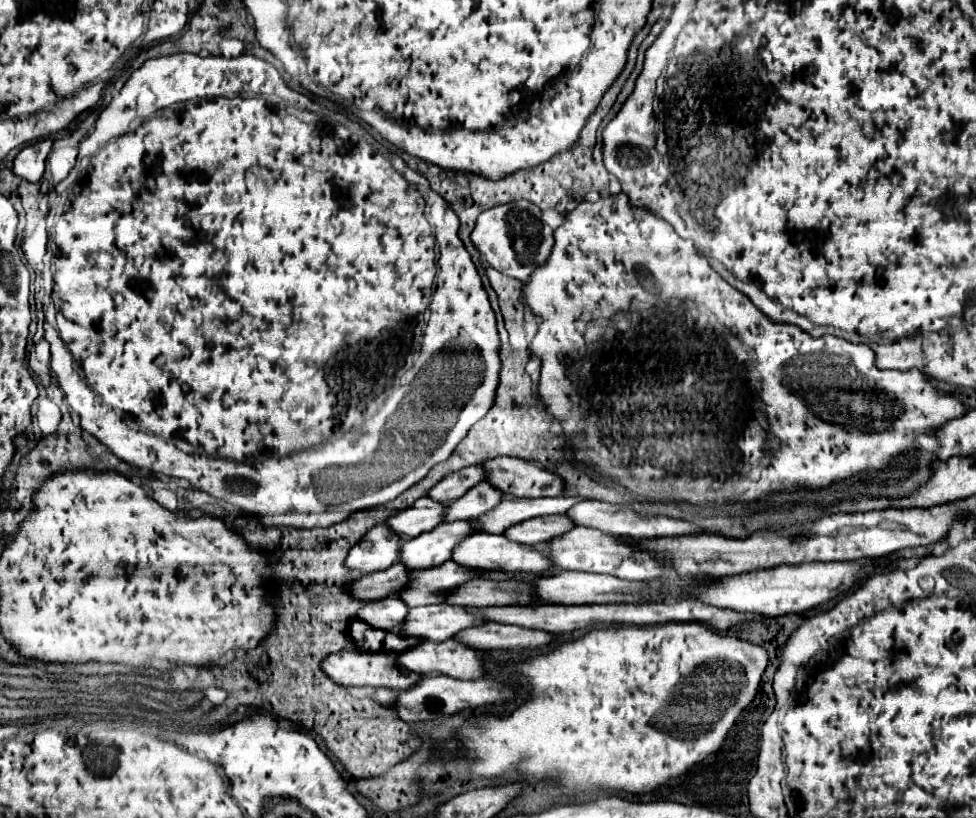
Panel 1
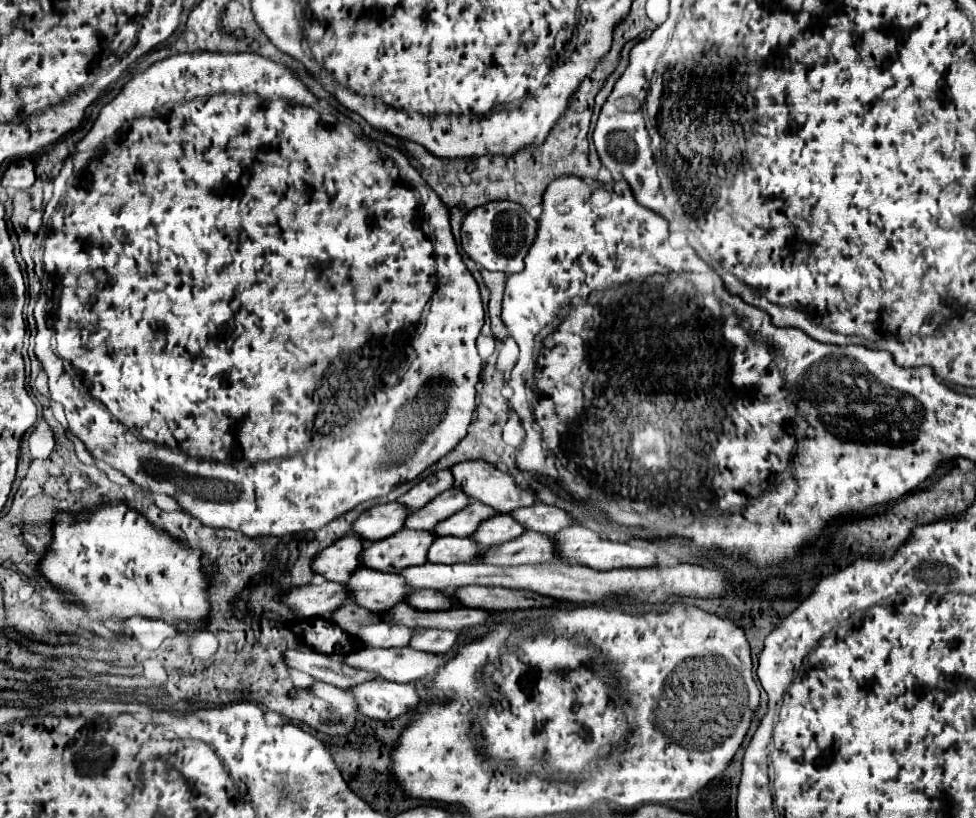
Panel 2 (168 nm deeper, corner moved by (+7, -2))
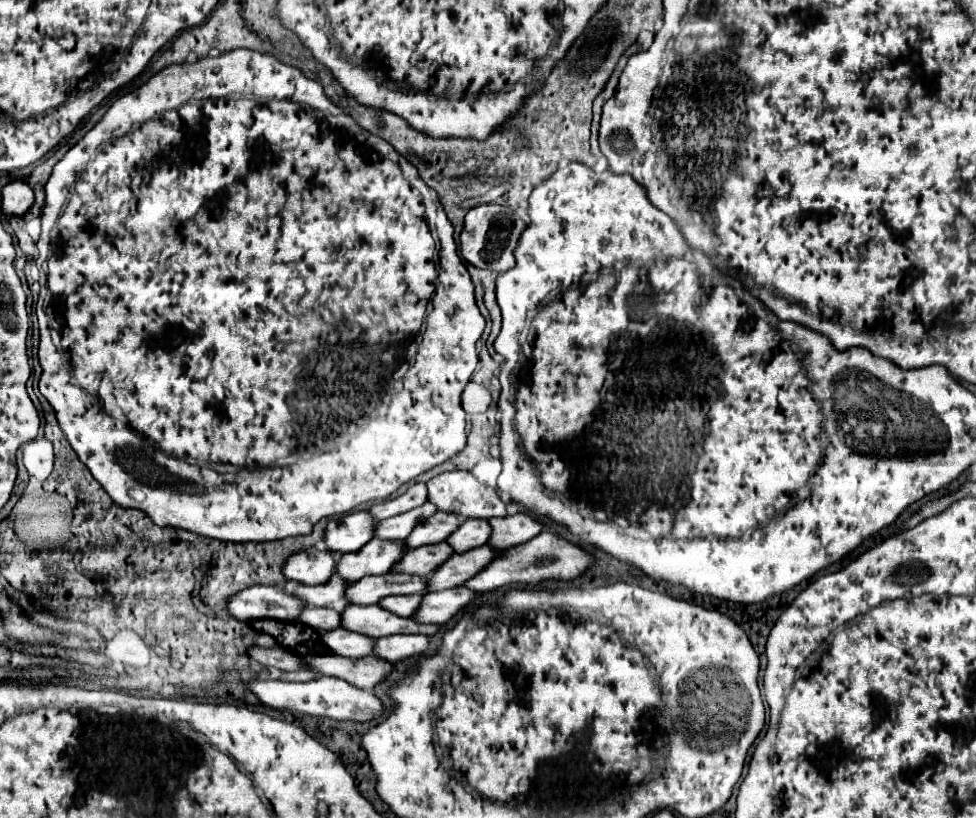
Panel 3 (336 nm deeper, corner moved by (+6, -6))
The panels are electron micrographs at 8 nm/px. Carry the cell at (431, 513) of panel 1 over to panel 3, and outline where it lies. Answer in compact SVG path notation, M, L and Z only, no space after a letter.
M368 512L348 514L340 520L330 520L324 530L324 544L330 552L354 552L372 540L374 520Z

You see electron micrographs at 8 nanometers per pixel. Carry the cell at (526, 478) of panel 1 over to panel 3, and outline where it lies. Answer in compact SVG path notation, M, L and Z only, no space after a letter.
M462 470L444 472L428 480L426 486L428 486L428 500L442 512L452 512L464 518L484 518L484 520L492 516L506 516L506 504L498 498L496 490L478 482L470 472L462 472Z

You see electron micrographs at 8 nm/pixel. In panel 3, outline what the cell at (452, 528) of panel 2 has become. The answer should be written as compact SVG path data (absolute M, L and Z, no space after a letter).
M436 512L434 516L420 522L408 534L408 538L404 538L404 544L406 544L406 548L420 548L426 544L438 544L438 542L446 540L446 534L454 532L460 522L462 522L462 518L454 518L454 514Z

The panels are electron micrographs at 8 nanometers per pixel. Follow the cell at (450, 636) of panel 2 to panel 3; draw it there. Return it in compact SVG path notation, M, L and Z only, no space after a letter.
M392 634L386 638L378 638L374 640L374 648L372 654L388 660L388 662L396 662L402 658L412 658L412 656L422 656L428 648L428 638L420 636L420 634Z

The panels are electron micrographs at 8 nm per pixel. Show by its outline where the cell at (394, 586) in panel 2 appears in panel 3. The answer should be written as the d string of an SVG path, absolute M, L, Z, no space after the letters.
M332 574L326 584L300 586L292 592L292 596L304 600L308 606L324 606L324 608L342 612L346 606L350 606L350 604L346 604L346 598L342 598L342 590L346 590L346 586L348 586L348 582L342 582L342 578Z

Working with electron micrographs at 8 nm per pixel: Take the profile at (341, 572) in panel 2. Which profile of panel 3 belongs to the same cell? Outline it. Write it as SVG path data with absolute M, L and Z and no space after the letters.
M306 548L286 558L282 574L286 580L296 580L302 584L322 584L334 574L334 558L326 548Z

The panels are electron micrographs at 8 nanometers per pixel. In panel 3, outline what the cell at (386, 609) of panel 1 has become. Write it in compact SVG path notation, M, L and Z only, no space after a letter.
M304 606L300 616L298 616L298 622L306 624L312 630L322 634L322 630L338 628L338 618L340 618L340 614L334 612L334 610L322 610L322 608L314 608L314 606Z

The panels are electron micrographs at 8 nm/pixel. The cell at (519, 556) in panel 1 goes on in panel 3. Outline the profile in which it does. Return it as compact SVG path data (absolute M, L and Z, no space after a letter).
M446 542L420 546L416 550L406 550L404 556L400 558L400 562L396 562L390 572L428 578L446 558L450 558L450 554L452 554L452 550Z

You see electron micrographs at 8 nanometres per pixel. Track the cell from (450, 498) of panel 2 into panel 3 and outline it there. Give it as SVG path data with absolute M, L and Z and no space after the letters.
M424 502L424 506L408 510L406 514L386 518L374 526L374 538L380 538L380 540L406 538L406 534L410 534L410 530L416 526L416 522L422 522L422 518L430 518L430 514L434 514L434 512L436 512L434 506L430 502Z

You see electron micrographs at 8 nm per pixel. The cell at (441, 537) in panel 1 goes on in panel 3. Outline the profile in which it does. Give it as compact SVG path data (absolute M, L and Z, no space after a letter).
M372 538L358 552L342 554L336 562L336 574L344 582L356 582L370 574L388 574L390 566L402 558L406 546L402 542L382 542L380 538Z

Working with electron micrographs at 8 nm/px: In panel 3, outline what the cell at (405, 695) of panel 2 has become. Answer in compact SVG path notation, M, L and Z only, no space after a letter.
M254 678L246 686L262 704L276 708L276 710L296 710L302 714L312 716L328 716L334 720L356 720L366 722L374 720L382 714L384 706L382 702L368 690L358 690L356 686L350 686L348 682L342 682L338 678L314 678L310 682L284 682L284 680L262 680Z

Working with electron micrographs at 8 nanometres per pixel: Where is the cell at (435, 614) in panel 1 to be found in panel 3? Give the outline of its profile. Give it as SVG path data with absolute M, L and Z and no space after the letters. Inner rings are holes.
M334 628L326 634L320 636L322 644L338 654L338 656L346 656L346 658L362 658L370 654L370 646L372 646L372 638L366 638L362 634L354 634L350 630L342 630L342 628ZM352 650L364 650L364 652L352 652Z

